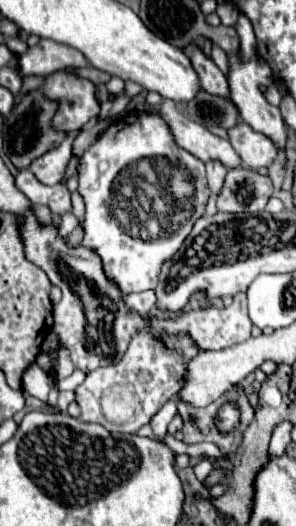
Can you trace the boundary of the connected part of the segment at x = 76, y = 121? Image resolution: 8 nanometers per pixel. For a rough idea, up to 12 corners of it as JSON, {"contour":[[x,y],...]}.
{"contour":[[64,71],[46,77],[60,101],[56,131],[76,131],[100,111],[94,85]]}

